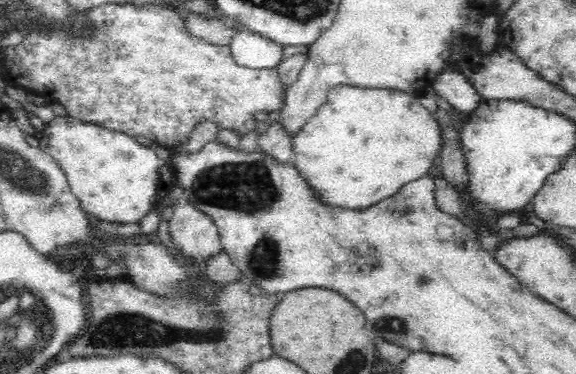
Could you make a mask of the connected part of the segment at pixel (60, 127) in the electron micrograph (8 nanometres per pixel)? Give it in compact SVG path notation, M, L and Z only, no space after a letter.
M69 114L53 118L44 131L38 134L39 147L55 158L67 176L74 196L80 201L82 210L96 221L118 222L129 226L142 220L163 197L169 196L176 185L175 168L169 161L156 154L146 141L132 137L105 126L84 122Z

